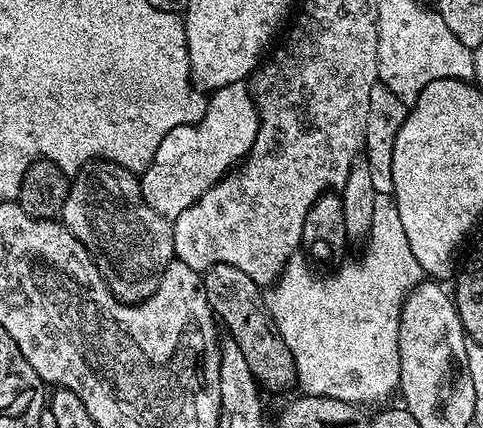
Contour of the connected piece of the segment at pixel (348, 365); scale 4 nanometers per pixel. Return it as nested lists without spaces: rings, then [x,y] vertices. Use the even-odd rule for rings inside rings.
[[[388,197],[373,198],[372,228],[366,240],[368,248],[357,263],[341,262],[330,275],[323,277],[310,273],[303,254],[288,260],[284,272],[267,292],[266,306],[273,328],[288,346],[296,366],[296,383],[306,395],[321,395],[346,403],[365,405],[388,399],[400,385],[400,358],[398,357],[398,329],[404,298],[425,278],[422,265],[407,244],[395,202]]]

